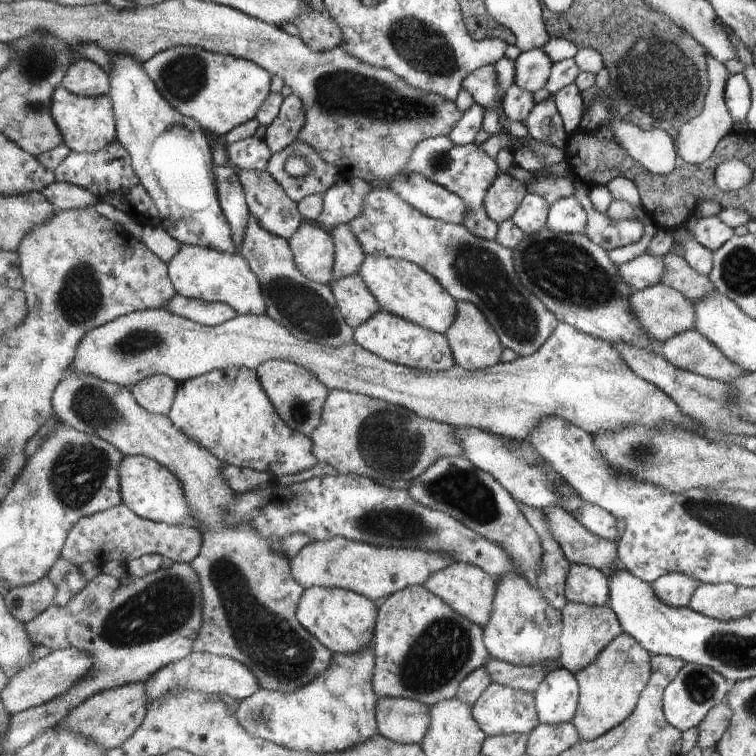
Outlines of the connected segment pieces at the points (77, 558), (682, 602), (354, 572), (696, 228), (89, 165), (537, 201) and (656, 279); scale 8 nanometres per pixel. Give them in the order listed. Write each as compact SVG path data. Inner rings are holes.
M126 503L81 518L71 528L62 558L71 564L92 562L103 567L110 561L130 563L149 555L159 555L174 563L191 563L202 554L204 537L199 530L191 526L171 526L165 522L154 522L141 517L131 510Z
M668 573L650 583L655 597L664 604L674 608L687 607L695 588L700 583L690 575Z
M331 538L331 540L307 544L295 558L290 559L289 566L293 578L306 589L315 586L343 588L380 603L409 586L425 585L433 574L454 563L455 558L451 558L445 552L429 552L429 550L413 550L413 548L393 549L371 546L349 538Z
M715 215L701 218L692 216L684 223L683 228L691 232L693 239L700 246L711 252L718 250L733 235L732 230L724 226Z
M118 139L97 153L73 151L66 160L59 164L55 175L56 181L69 182L89 190L98 201L115 207L141 225L158 226L159 220L161 220L154 199L151 198L149 192L143 187L139 176L135 173L131 154Z
M528 193L512 219L526 235L537 235L547 227L549 206L541 196Z
M646 254L616 268L631 292L661 284L665 271L662 257Z

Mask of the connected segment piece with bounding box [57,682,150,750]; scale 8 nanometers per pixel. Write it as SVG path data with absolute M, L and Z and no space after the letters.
M143 682L127 684L91 696L87 702L75 708L57 726L57 730L69 730L77 736L87 736L95 740L101 748L109 750L123 746L141 728L149 710L145 684Z

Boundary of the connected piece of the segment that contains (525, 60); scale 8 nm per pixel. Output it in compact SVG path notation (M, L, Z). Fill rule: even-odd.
M542 48L522 53L515 61L515 82L527 92L543 90L549 80L551 65Z

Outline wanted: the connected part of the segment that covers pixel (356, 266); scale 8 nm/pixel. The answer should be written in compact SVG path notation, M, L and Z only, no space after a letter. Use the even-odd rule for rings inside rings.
M349 223L339 224L339 226L328 228L331 236L335 240L335 265L334 265L334 278L330 284L333 284L335 280L341 280L341 278L347 278L347 276L357 276L361 272L361 266L365 262L366 254L361 246L361 242L357 240L357 236L353 234Z

